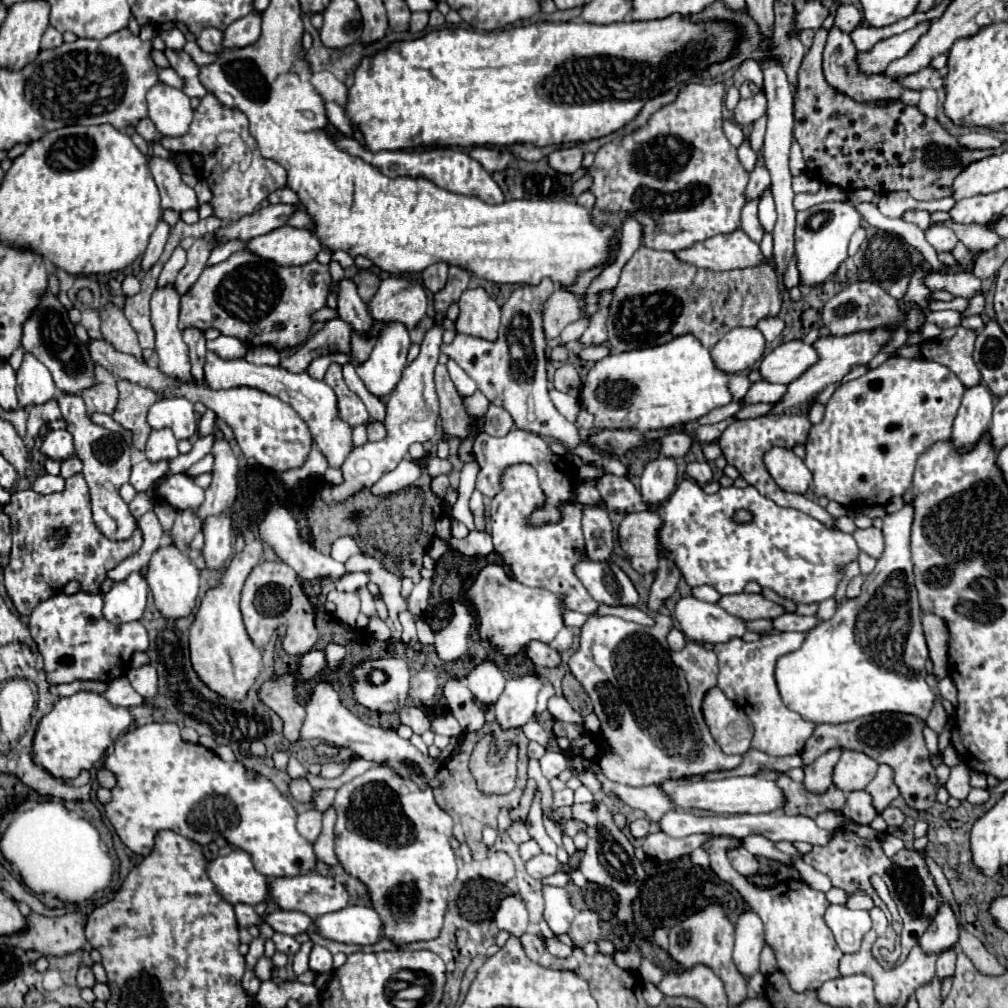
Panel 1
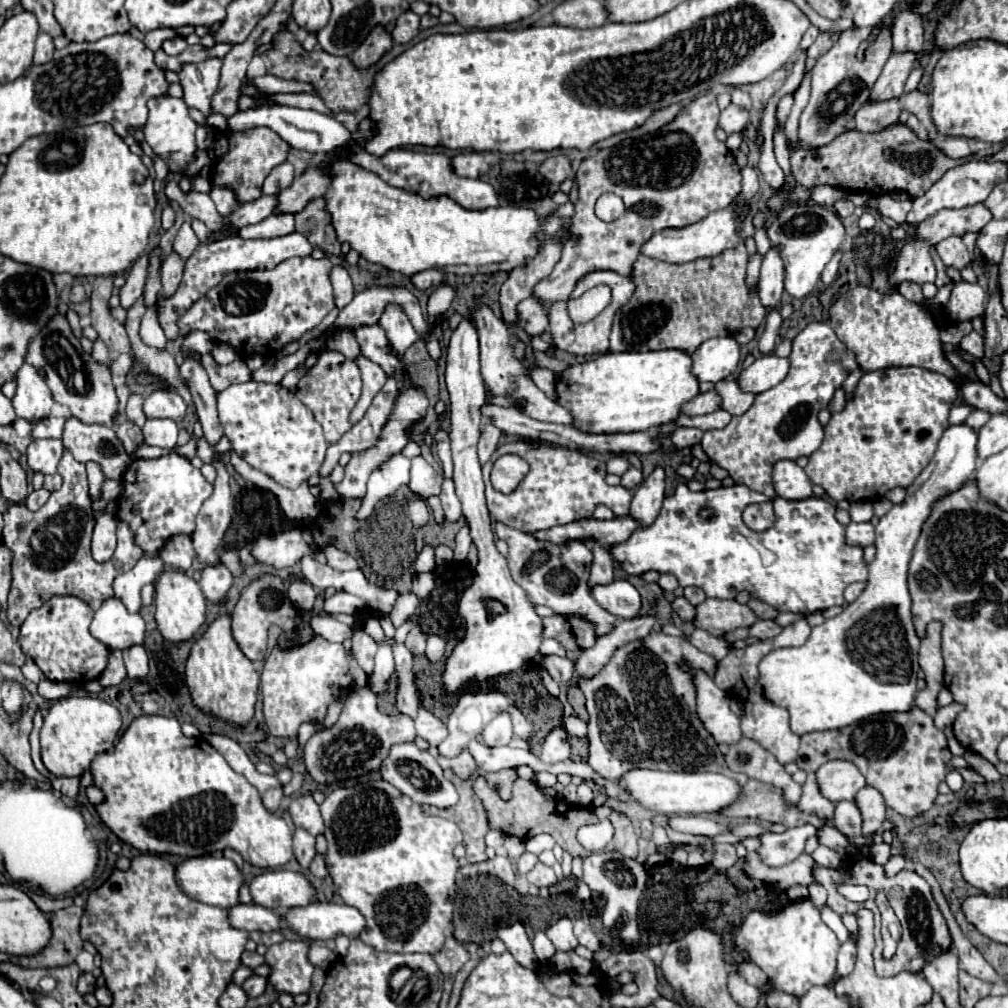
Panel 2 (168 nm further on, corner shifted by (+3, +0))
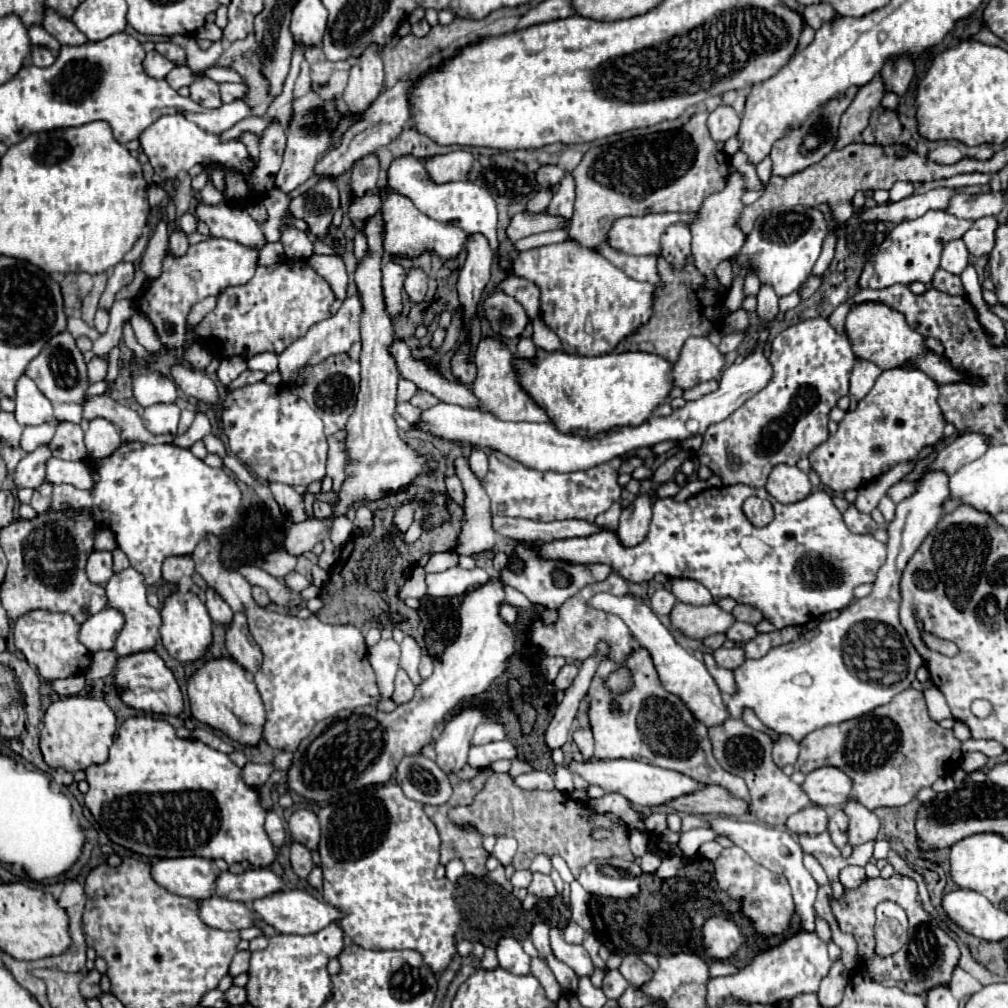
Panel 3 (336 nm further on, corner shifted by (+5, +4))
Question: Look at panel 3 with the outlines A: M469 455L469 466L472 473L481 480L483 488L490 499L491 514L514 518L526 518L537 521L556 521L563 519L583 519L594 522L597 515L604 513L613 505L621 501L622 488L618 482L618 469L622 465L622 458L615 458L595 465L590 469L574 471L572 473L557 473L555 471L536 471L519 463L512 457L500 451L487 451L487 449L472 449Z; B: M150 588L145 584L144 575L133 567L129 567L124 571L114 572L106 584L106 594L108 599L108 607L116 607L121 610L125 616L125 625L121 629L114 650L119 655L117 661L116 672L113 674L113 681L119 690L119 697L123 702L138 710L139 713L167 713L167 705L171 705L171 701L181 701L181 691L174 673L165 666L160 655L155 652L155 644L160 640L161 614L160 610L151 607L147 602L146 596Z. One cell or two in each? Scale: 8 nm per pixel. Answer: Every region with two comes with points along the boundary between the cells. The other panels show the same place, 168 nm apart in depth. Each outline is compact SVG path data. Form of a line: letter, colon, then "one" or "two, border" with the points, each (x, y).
A: two, border (489, 451), (487, 454), (487, 470), (483, 480)
B: two, border (153, 650), (134, 652), (120, 658)

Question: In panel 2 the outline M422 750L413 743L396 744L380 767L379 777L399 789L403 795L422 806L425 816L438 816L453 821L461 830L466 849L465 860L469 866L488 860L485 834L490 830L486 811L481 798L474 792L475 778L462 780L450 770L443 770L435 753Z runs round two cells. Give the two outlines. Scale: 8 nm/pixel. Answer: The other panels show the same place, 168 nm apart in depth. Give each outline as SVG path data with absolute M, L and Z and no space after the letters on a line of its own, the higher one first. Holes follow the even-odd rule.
M415 742L393 745L378 775L419 806L429 805L437 809L452 807L458 803L457 788L444 776L444 770L439 766L435 753L429 755L431 753L422 750Z
M444 770L444 776L457 788L458 803L445 809L422 806L425 816L438 816L453 821L461 830L466 849L465 860L469 866L488 860L485 846L485 834L490 830L486 811L481 798L474 792L475 778L462 780L450 770Z

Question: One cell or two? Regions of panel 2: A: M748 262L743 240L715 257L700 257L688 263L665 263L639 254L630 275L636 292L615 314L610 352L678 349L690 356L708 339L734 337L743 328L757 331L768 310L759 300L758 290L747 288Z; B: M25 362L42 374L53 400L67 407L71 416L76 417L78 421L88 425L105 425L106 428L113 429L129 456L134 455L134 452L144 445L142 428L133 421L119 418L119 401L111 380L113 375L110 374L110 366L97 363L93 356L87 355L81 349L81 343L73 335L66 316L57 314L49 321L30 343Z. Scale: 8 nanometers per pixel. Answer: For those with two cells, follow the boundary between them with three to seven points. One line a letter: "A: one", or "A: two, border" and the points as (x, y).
A: one
B: one

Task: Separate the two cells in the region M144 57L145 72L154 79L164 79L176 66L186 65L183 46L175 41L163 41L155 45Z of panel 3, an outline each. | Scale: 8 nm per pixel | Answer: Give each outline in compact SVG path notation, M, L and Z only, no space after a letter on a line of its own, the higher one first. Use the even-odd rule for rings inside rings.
M172 39L171 41L157 43L154 49L163 57L167 57L168 60L176 63L176 66L186 65L186 54L183 46L180 46L177 41Z
M156 50L146 53L143 65L145 72L154 79L164 79L176 67L176 63L168 60L167 57L163 57Z

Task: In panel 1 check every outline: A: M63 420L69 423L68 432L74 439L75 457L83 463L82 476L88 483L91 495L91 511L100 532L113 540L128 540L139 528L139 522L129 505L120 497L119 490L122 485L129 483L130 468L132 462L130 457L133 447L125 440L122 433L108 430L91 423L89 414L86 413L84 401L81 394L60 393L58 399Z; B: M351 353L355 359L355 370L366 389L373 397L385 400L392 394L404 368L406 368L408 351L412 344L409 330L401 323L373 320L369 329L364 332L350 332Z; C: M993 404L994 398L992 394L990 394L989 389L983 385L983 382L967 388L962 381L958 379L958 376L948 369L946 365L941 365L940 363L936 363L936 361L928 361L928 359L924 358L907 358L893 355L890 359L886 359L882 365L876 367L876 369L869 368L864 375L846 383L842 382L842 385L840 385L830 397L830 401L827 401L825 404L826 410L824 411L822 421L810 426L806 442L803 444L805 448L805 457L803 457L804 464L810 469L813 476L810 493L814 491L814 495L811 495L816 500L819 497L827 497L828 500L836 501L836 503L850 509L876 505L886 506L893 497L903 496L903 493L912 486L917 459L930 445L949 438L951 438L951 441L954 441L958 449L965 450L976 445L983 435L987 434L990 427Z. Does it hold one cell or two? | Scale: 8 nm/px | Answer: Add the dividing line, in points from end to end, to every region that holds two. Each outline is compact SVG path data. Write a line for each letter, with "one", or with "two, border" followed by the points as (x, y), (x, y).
A: one
B: two, border (387, 322), (379, 333), (368, 356), (355, 363)
C: two, border (966, 387), (952, 423), (951, 437)

